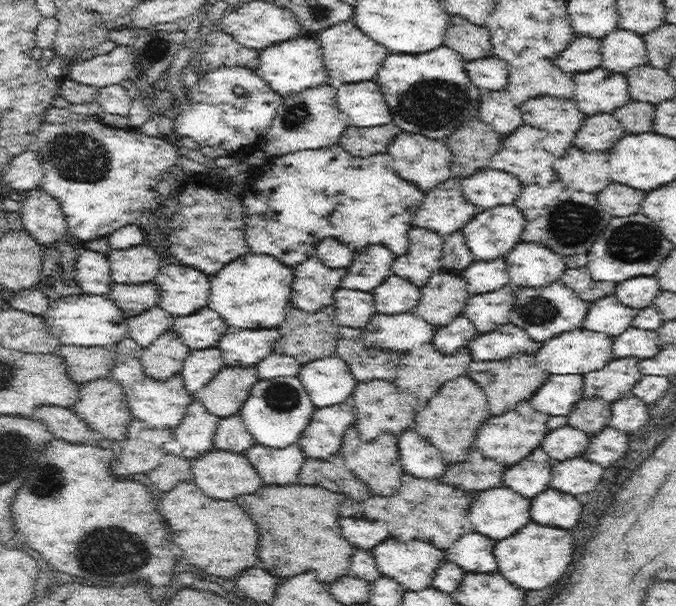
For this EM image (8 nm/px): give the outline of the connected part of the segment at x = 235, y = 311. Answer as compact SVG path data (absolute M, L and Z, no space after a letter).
M246 253L244 258L228 264L220 274L212 278L210 308L214 308L230 326L248 330L278 328L288 316L288 304L292 298L294 270L270 255Z

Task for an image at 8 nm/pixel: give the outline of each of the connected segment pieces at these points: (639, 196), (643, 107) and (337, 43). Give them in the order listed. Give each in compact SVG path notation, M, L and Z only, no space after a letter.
M610 184L602 194L598 194L600 204L606 213L624 218L641 213L647 194L628 186Z
M631 100L612 114L622 123L626 135L655 132L655 105L652 103Z
M354 18L348 22L336 24L314 36L319 42L323 63L330 76L329 84L335 88L344 83L374 80L382 68L384 60L388 58L388 50L384 50L384 46L376 44L373 38L368 38L368 35L355 23Z

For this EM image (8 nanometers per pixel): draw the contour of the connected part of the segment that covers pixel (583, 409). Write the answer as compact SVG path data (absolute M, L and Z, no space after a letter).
M600 398L595 400L582 399L570 414L568 424L589 434L602 432L612 418L612 404Z

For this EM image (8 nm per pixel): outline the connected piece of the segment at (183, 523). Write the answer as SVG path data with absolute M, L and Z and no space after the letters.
M180 482L170 494L166 494L162 504L162 516L170 528L172 542L180 546L184 558L206 570L212 576L224 580L238 578L248 570L256 568L258 558L258 526L254 520L236 504L204 496L203 490L192 482Z

